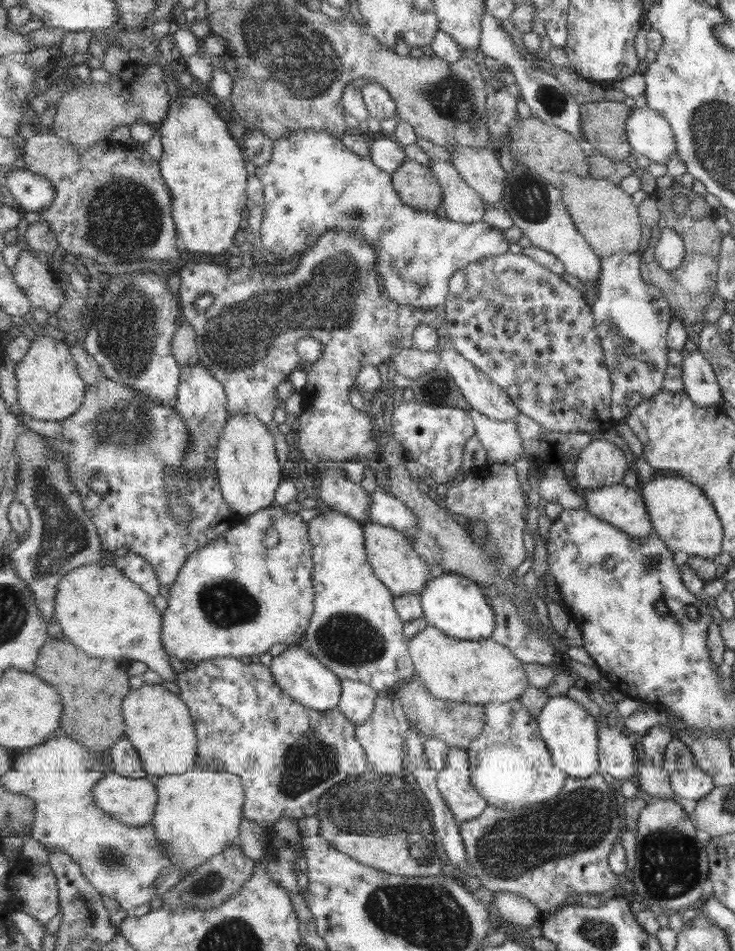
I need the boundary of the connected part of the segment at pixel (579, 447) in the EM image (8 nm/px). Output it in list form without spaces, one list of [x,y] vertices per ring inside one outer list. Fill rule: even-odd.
[[[521,411],[515,422],[522,434],[524,456],[532,465],[577,462],[581,451],[592,442],[589,433],[547,430],[541,423]]]

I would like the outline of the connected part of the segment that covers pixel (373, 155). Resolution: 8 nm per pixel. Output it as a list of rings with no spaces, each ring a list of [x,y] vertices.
[[[379,135],[374,138],[373,144],[369,147],[370,160],[376,164],[376,166],[387,173],[393,175],[403,163],[408,161],[405,152],[403,152],[403,146],[399,141],[391,136]]]

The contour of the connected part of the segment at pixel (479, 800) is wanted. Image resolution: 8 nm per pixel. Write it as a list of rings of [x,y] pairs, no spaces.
[[[450,747],[447,766],[437,780],[440,794],[460,823],[481,817],[490,805],[471,782],[468,749]]]

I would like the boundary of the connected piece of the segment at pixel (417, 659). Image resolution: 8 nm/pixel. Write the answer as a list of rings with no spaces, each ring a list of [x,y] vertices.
[[[427,625],[409,640],[410,656],[418,677],[437,698],[461,703],[507,703],[518,700],[529,688],[523,661],[507,646],[492,639],[465,641]]]

